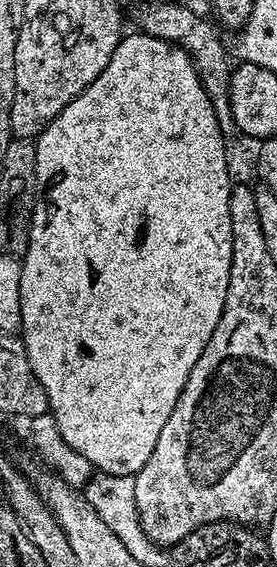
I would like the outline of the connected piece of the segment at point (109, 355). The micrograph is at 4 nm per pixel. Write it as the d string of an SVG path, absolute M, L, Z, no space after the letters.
M140 30L134 33L134 36L122 35L103 74L36 137L35 174L39 191L35 196L37 205L31 208L29 245L21 260L19 278L19 339L25 345L35 378L39 378L47 394L63 442L83 454L94 470L132 477L147 466L147 458L151 458L151 450L155 450L155 442L159 442L163 425L171 418L171 410L175 410L175 402L179 402L179 394L183 394L183 386L195 362L199 362L199 354L203 354L207 342L211 342L211 334L215 334L215 326L219 326L227 298L227 282L231 278L233 241L229 205L231 179L229 160L225 157L227 136L219 126L211 98L207 98L207 90L203 90L195 66L182 48Z

